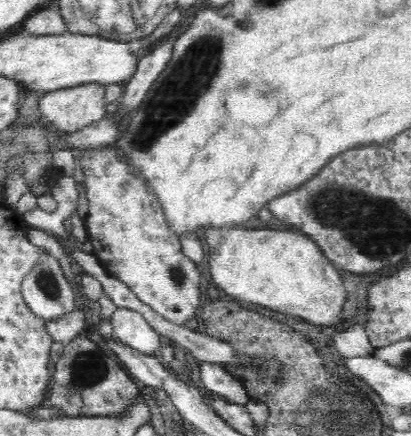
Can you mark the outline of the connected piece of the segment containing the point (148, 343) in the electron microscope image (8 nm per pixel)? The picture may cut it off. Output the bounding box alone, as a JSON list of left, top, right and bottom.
[109,308,160,354]

